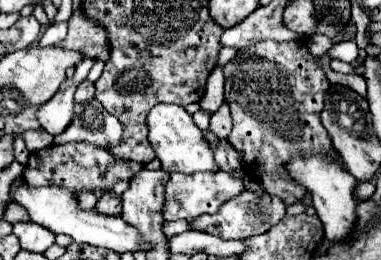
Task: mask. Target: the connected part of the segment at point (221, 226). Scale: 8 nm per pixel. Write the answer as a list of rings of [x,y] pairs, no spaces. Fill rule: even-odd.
[[[244,190],[238,198],[228,200],[216,214],[198,216],[190,222],[194,230],[210,232],[224,240],[246,240],[250,236],[268,232],[272,228],[272,218],[266,216],[266,202],[260,202],[260,220],[254,222],[254,200],[256,192]]]

